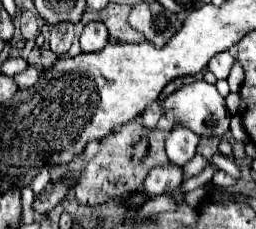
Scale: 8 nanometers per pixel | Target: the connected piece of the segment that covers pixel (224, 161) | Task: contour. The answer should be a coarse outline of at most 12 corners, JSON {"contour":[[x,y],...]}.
{"contour":[[213,154],[211,164],[217,170],[239,178],[237,164],[223,154]]}

